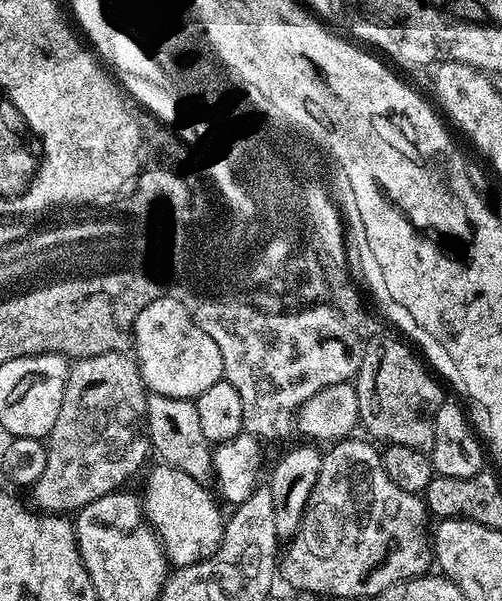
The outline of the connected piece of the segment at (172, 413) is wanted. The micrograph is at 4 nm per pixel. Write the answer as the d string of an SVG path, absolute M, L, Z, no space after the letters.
M147 395L146 398L146 434L151 449L158 451L158 460L168 464L172 468L184 470L193 480L205 481L212 472L212 452L208 447L208 441L204 438L204 430L200 426L200 410L194 400L181 400L180 398L168 398L167 396Z

